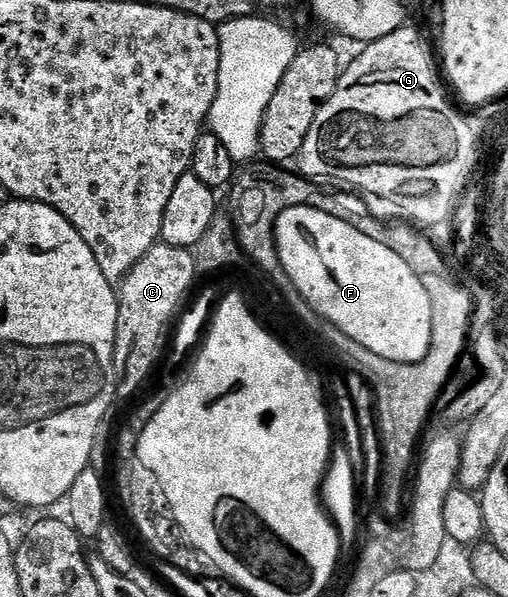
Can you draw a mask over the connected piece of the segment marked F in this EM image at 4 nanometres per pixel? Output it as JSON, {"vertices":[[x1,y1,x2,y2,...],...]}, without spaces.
{"vertices":[[307,204,286,209,274,223,274,231,277,252,286,274,301,292,301,298,317,314,338,326,366,350,381,358,390,358,390,362,406,362,414,366,429,359,428,351,434,343,430,294,426,292,426,286,422,286,418,274,414,274,414,270,410,270,410,266,390,250,390,246,366,238,366,234,354,230,347,219,310,208]]}

